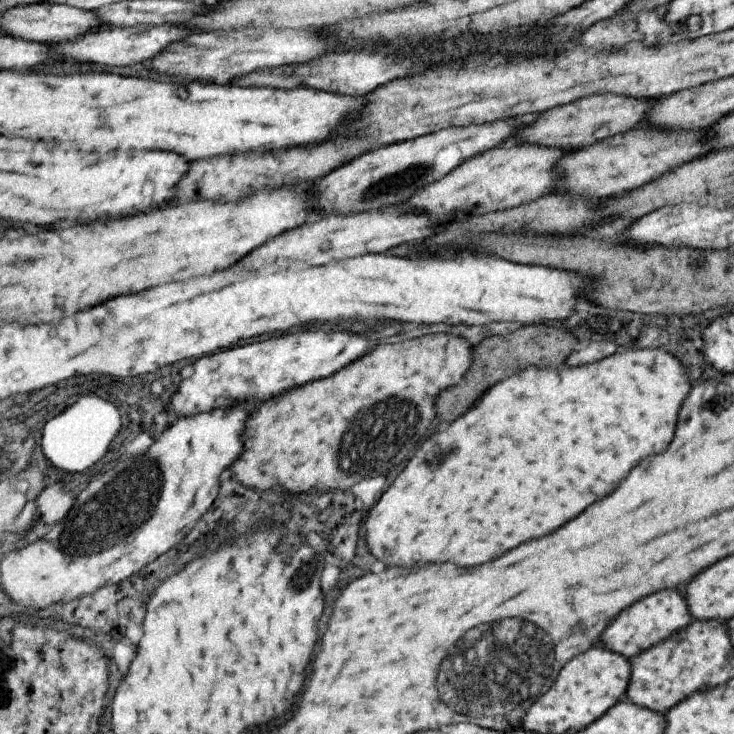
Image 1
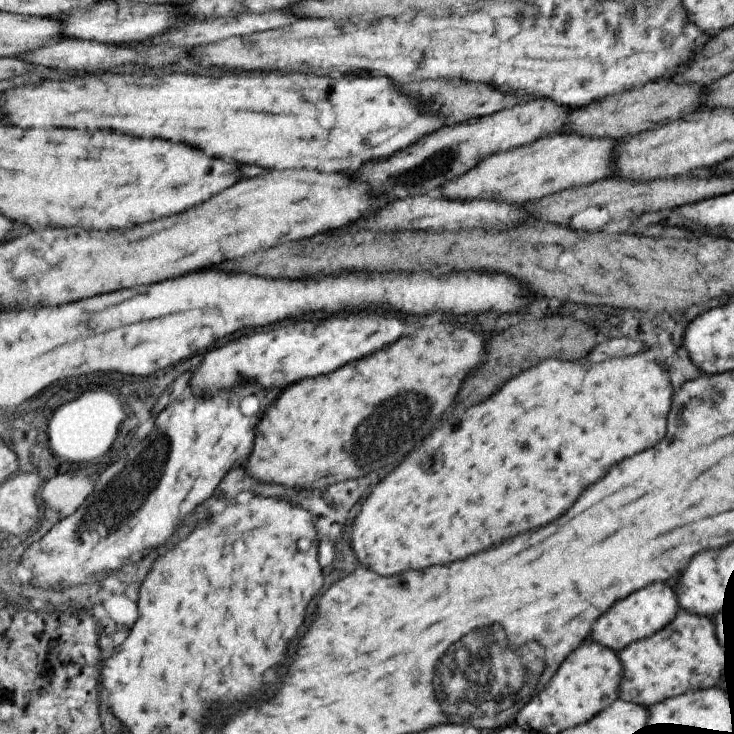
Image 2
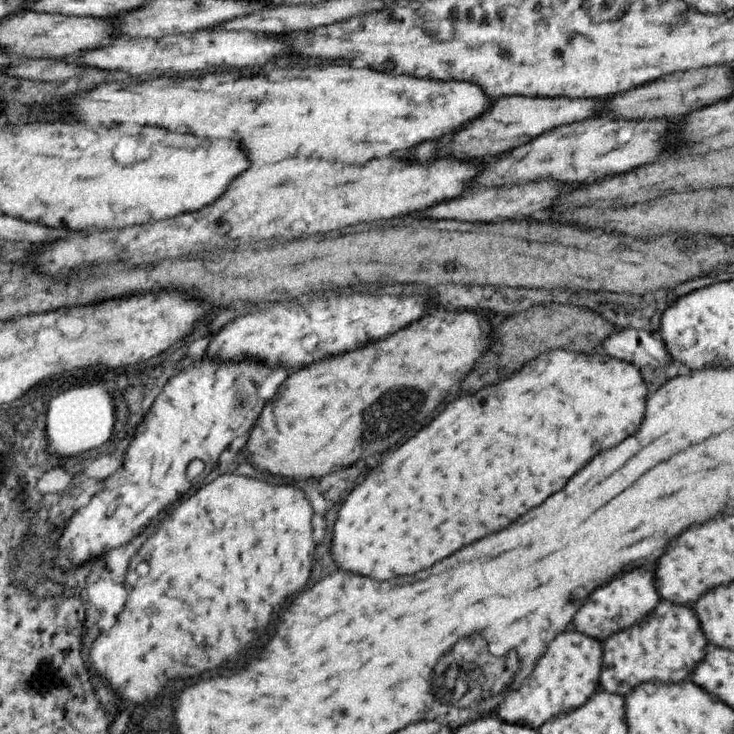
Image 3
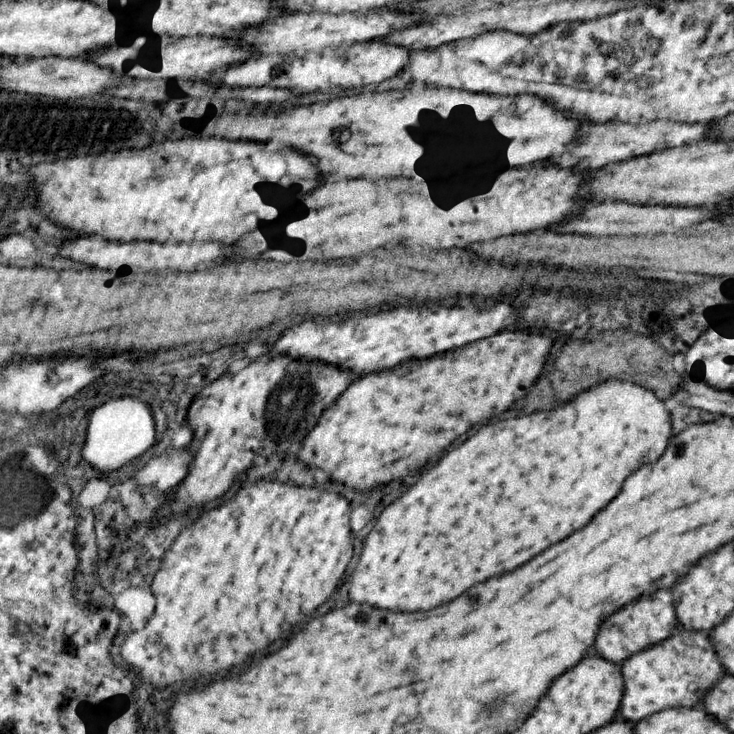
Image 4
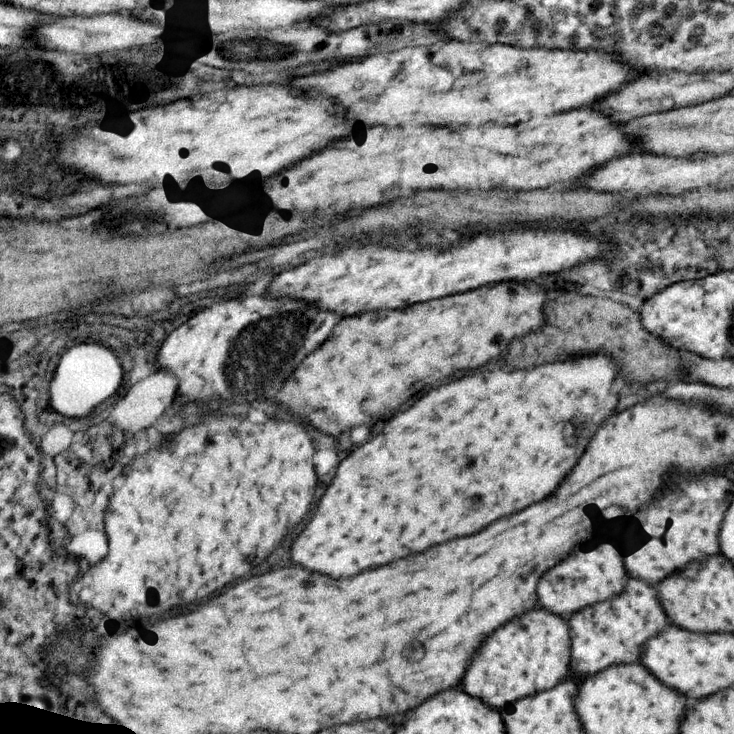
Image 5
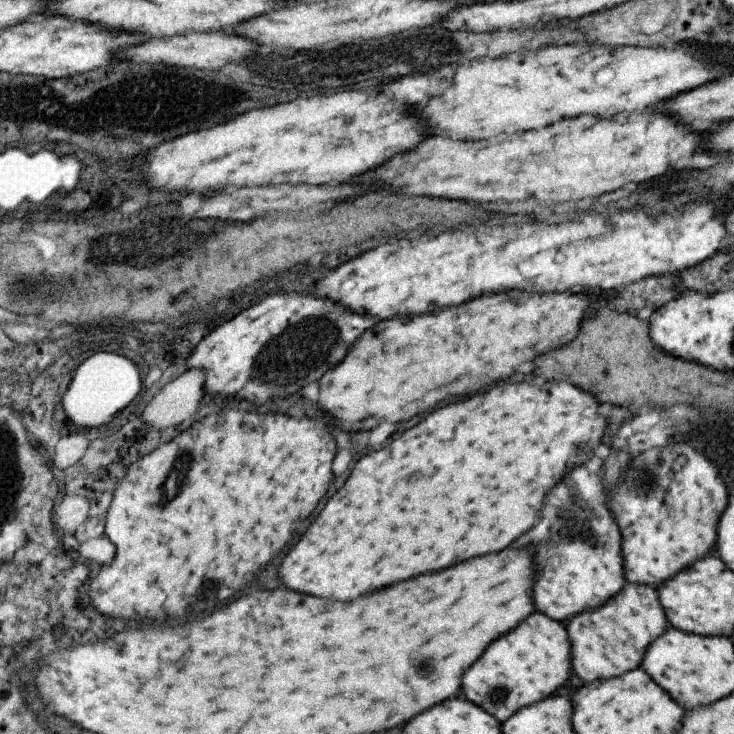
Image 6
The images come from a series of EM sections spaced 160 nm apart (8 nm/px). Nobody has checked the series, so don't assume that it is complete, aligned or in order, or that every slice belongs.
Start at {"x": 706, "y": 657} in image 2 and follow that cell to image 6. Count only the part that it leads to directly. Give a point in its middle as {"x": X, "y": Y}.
{"x": 604, "y": 643}

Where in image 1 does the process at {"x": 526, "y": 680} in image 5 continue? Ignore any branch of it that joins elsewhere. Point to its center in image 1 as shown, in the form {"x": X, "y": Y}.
{"x": 585, "y": 689}

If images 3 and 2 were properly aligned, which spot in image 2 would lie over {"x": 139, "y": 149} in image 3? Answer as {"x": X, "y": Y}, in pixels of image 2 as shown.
{"x": 153, "y": 149}

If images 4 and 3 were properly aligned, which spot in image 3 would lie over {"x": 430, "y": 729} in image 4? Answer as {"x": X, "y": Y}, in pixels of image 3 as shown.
{"x": 398, "y": 701}

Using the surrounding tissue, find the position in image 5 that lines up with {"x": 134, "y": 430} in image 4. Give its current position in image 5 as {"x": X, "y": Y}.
{"x": 97, "y": 387}

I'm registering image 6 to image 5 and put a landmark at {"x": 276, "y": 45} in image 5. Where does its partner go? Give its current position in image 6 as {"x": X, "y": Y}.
{"x": 281, "y": 63}

